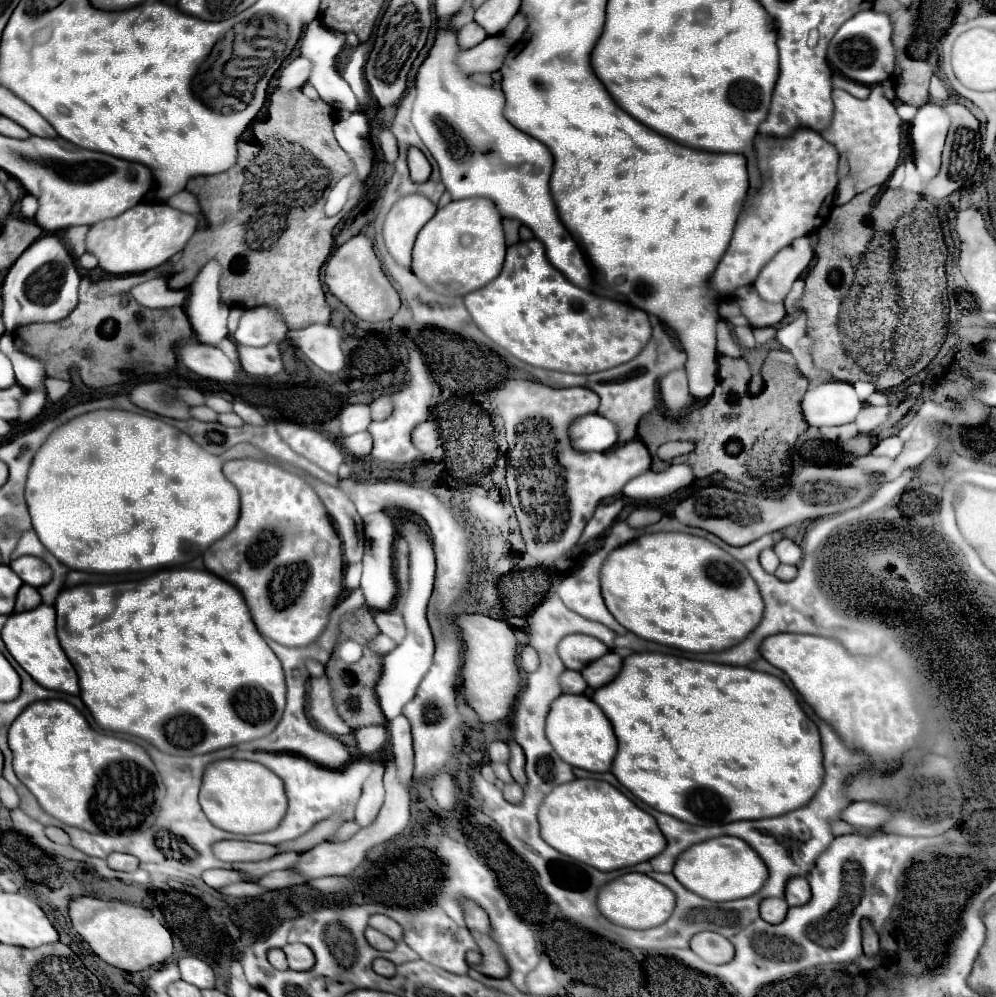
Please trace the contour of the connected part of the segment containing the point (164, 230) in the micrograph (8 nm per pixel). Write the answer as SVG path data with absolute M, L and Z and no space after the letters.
M140 202L118 218L94 224L86 238L86 248L100 260L100 268L108 274L138 274L168 262L174 254L182 252L186 242L198 228L194 214L184 214L168 204Z

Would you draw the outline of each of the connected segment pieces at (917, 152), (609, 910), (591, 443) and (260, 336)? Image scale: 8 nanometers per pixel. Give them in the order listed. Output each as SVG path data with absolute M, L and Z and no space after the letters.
M926 102L914 116L910 140L914 146L914 164L920 176L928 182L940 172L942 150L950 128L950 116L940 102Z
M622 874L616 880L602 886L598 892L600 912L612 924L634 928L634 930L644 930L644 928L654 928L654 926L664 924L672 916L674 906L676 906L674 892L646 874Z
M598 414L576 418L568 428L570 444L578 452L606 452L616 444L618 432L610 420Z
M250 308L244 310L242 328L234 334L234 340L244 346L266 346L272 338L284 340L288 328L284 322L268 308Z

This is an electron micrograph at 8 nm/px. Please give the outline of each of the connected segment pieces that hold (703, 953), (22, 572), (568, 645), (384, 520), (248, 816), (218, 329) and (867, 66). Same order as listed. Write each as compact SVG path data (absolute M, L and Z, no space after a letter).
M700 932L692 938L690 948L710 964L726 964L734 958L734 946L728 938L716 932Z
M20 556L14 562L10 562L10 568L22 578L24 584L34 588L46 586L52 580L50 566L36 556Z
M586 634L566 636L558 644L558 654L564 666L570 670L582 670L586 664L590 664L592 660L598 660L600 656L608 652L610 648L604 642L600 642L594 636L586 636Z
M374 512L364 518L364 532L368 538L368 548L364 552L364 572L362 572L362 582L360 590L364 594L366 606L374 612L384 612L392 608L392 602L398 592L398 584L394 578L394 560L392 560L392 544L394 544L394 524L392 518L386 512Z
M218 760L212 762L204 772L200 806L206 818L220 830L250 836L274 830L286 814L288 800L282 780L266 766L248 760Z
M212 260L192 282L186 306L186 314L190 318L196 340L208 346L218 346L228 336L226 318L230 308L220 300L218 280L220 264Z
M874 8L860 10L850 20L846 20L840 26L840 30L834 34L828 48L828 60L850 80L856 80L862 84L880 84L882 80L890 78L896 68L892 34L894 30L888 14L876 12Z

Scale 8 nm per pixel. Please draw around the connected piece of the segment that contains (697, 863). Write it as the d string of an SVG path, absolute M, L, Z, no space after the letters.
M720 836L688 848L684 856L678 858L674 876L678 876L678 880L682 880L682 884L686 884L686 888L690 888L694 894L714 902L724 902L756 894L758 888L762 888L768 880L768 868L744 840Z

